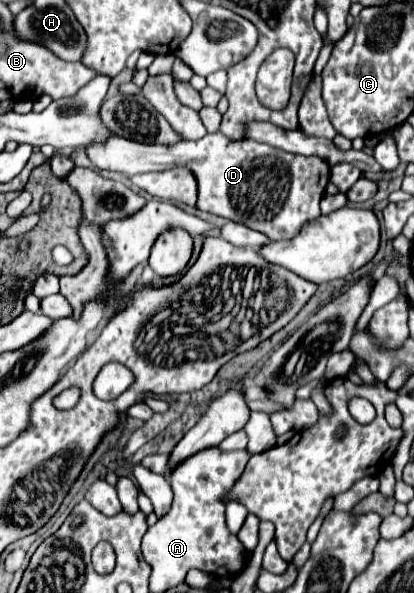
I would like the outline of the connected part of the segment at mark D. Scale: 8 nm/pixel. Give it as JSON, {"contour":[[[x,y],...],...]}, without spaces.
{"contour":[[[221,132],[207,134],[197,142],[185,142],[181,140],[179,144],[173,146],[161,146],[161,144],[143,144],[127,138],[109,138],[105,144],[93,144],[87,148],[89,160],[103,170],[113,170],[113,172],[123,172],[125,176],[133,174],[143,174],[143,172],[163,172],[173,166],[187,166],[195,180],[197,180],[197,208],[203,212],[211,212],[217,216],[223,216],[227,220],[245,224],[261,234],[265,234],[269,240],[285,240],[291,236],[297,236],[299,228],[321,216],[319,210],[319,200],[325,192],[325,186],[329,182],[329,172],[331,166],[317,158],[317,156],[299,156],[299,154],[289,154],[277,148],[271,148],[269,144],[261,144],[255,140],[239,140],[233,142]]]}

